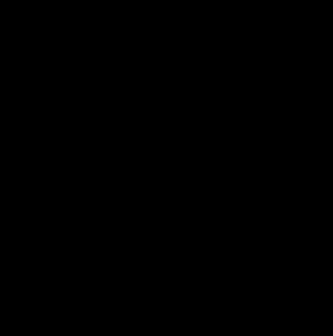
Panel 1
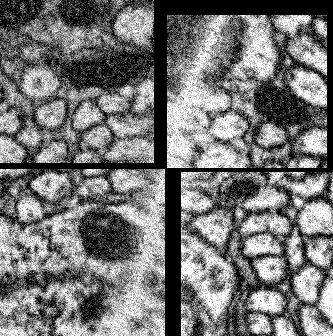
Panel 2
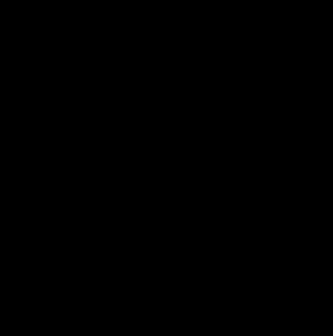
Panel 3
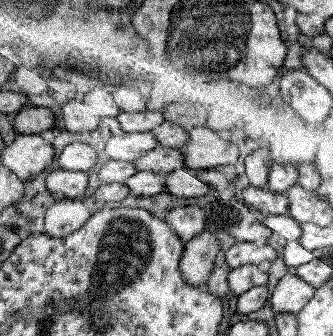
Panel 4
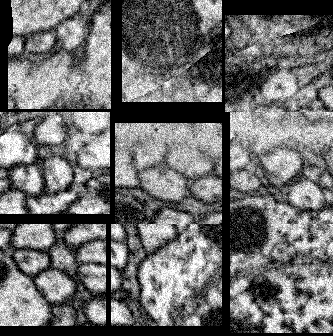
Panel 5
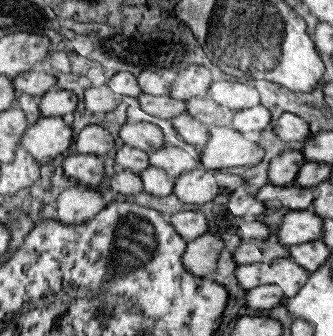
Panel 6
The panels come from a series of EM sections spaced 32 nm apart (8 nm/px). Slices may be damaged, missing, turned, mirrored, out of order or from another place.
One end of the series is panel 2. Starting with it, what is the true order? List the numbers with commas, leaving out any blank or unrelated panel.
2, 5, 6, 4

